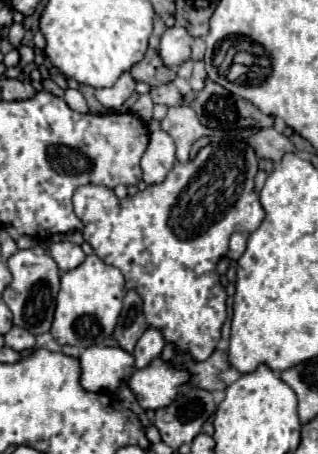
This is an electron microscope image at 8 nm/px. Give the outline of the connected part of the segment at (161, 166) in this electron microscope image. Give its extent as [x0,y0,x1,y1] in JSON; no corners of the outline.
[142,119,176,185]

